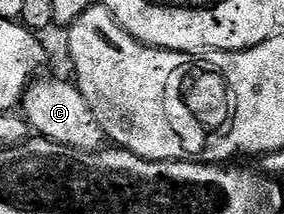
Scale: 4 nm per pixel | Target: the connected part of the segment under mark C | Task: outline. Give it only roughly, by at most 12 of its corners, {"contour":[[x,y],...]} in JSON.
{"contour":[[32,79],[21,116],[36,137],[102,149],[78,87]]}

